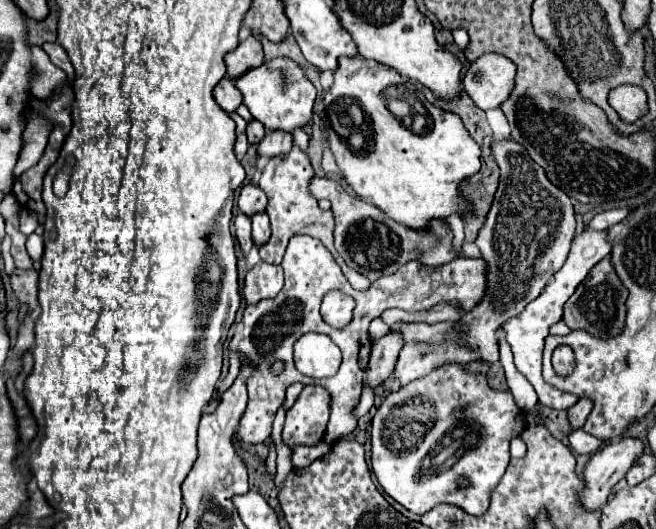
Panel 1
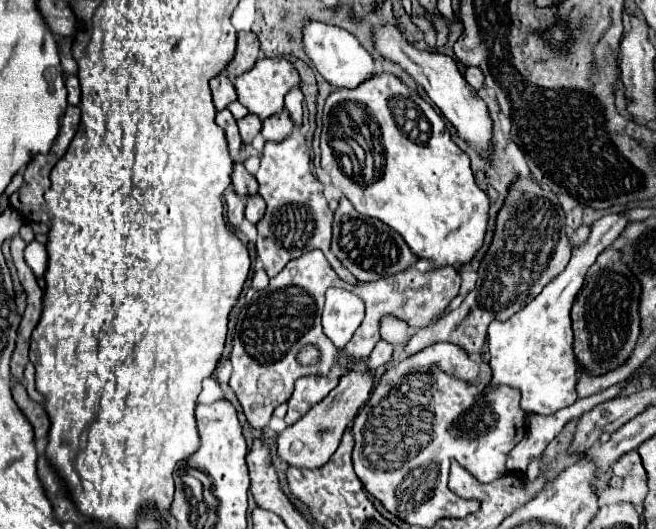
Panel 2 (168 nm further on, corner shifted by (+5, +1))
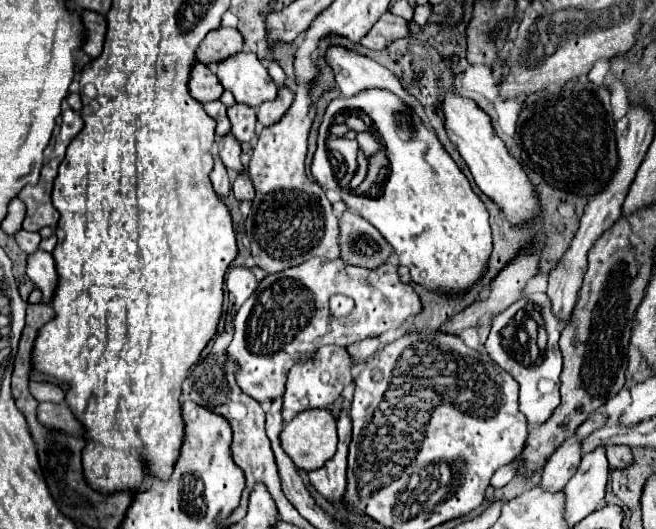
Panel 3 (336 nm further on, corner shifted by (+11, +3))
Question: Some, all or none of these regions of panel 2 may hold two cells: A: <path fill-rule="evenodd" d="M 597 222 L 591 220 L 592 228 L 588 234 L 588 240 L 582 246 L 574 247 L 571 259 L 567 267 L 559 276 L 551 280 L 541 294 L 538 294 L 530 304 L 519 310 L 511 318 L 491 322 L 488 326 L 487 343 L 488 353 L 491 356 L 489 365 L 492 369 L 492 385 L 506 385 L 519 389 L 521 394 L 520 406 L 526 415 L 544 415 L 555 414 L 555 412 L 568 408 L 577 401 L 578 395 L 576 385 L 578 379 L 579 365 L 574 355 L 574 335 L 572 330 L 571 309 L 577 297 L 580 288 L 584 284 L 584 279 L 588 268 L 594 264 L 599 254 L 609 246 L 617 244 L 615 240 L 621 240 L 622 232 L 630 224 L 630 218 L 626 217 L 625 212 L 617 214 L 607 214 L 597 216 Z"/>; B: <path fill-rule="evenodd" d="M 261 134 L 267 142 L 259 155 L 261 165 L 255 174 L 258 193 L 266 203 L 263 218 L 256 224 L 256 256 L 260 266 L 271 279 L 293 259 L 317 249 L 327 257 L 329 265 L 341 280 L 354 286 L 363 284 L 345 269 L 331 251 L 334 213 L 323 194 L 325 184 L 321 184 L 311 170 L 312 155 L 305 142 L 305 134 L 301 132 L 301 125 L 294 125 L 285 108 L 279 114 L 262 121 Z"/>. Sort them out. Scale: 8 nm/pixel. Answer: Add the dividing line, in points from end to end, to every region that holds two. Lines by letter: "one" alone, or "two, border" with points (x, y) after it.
A: one
B: two, border (294, 125), (292, 130), (282, 140), (267, 141)

